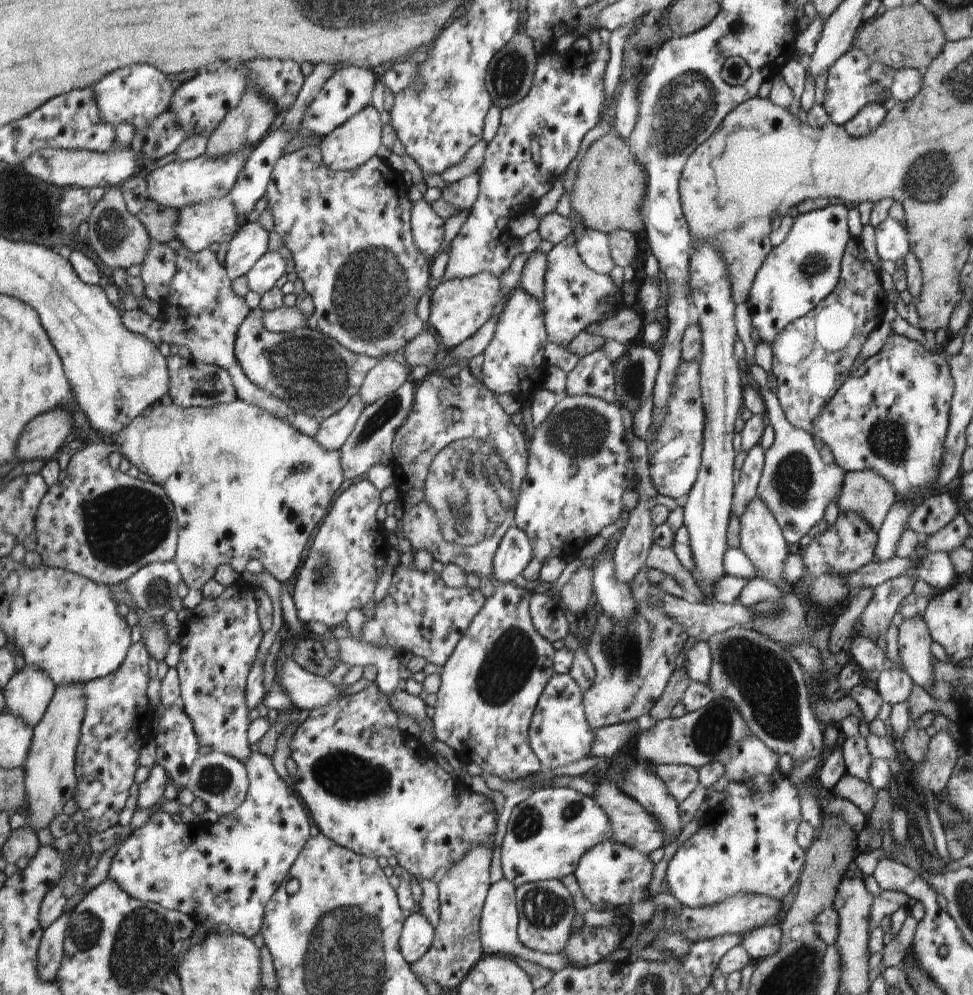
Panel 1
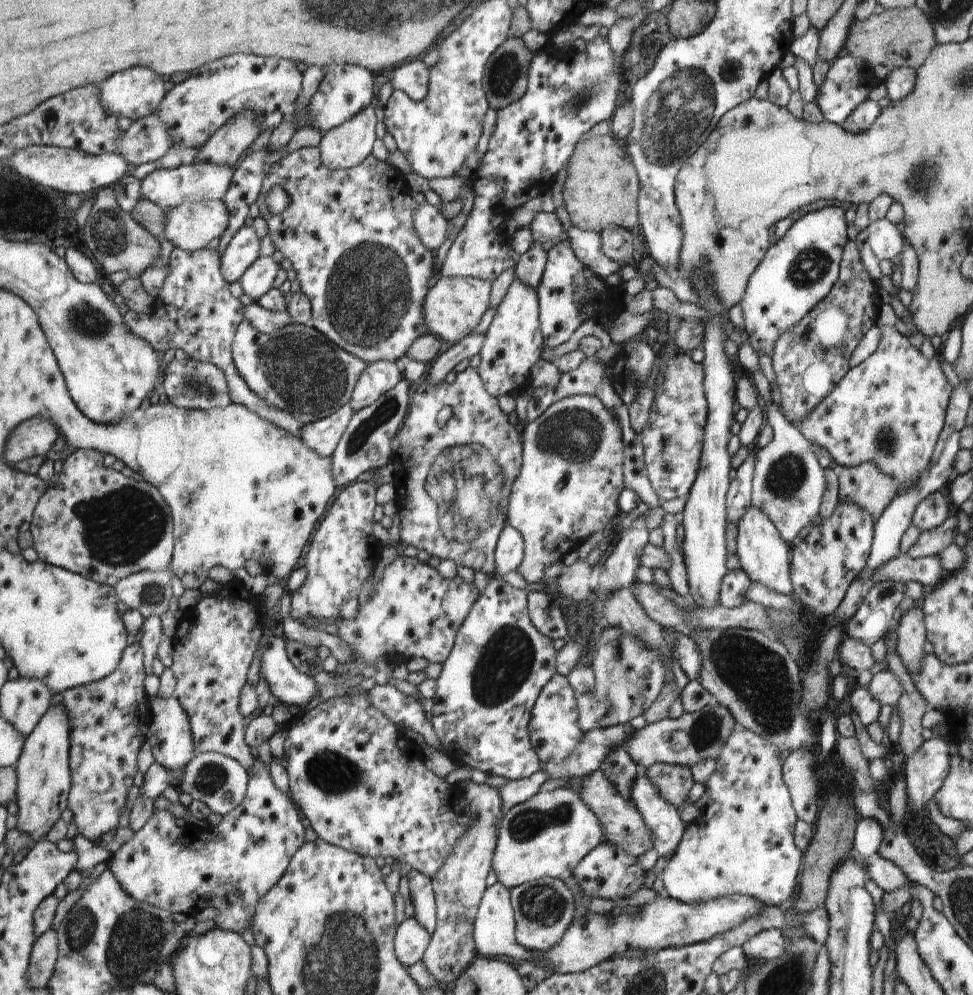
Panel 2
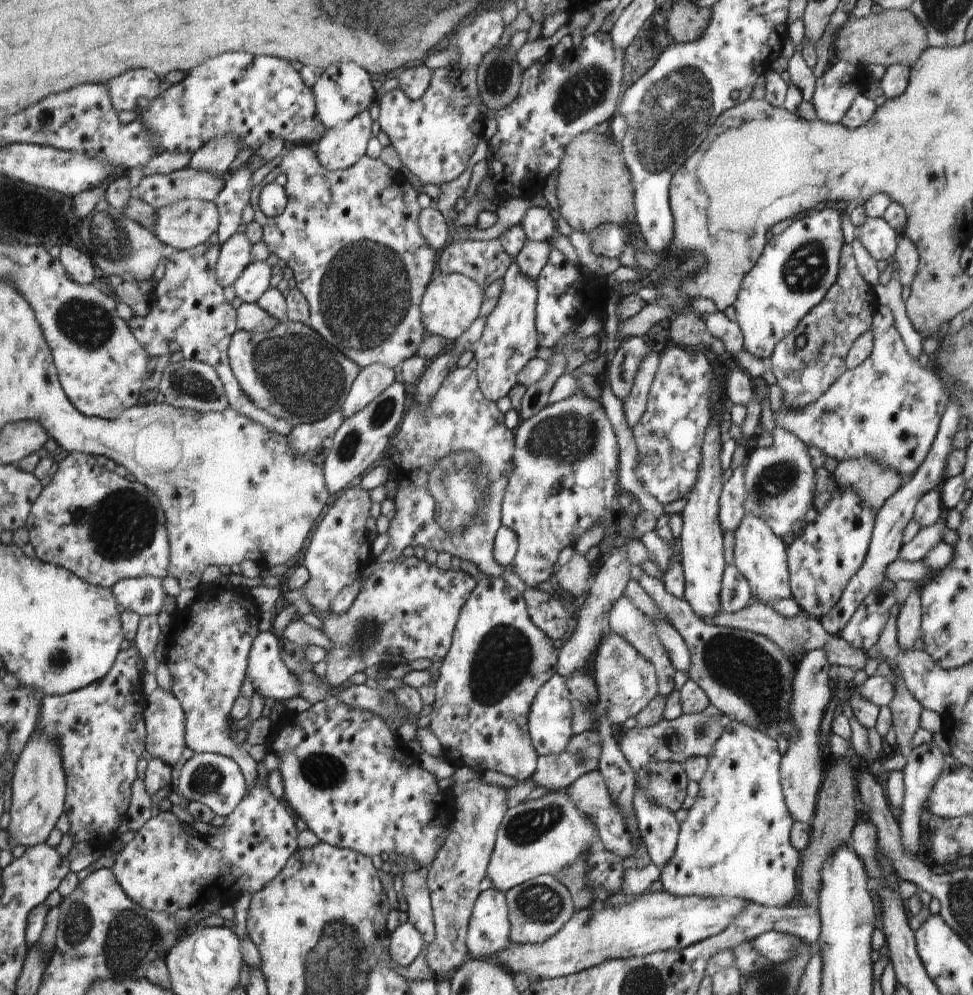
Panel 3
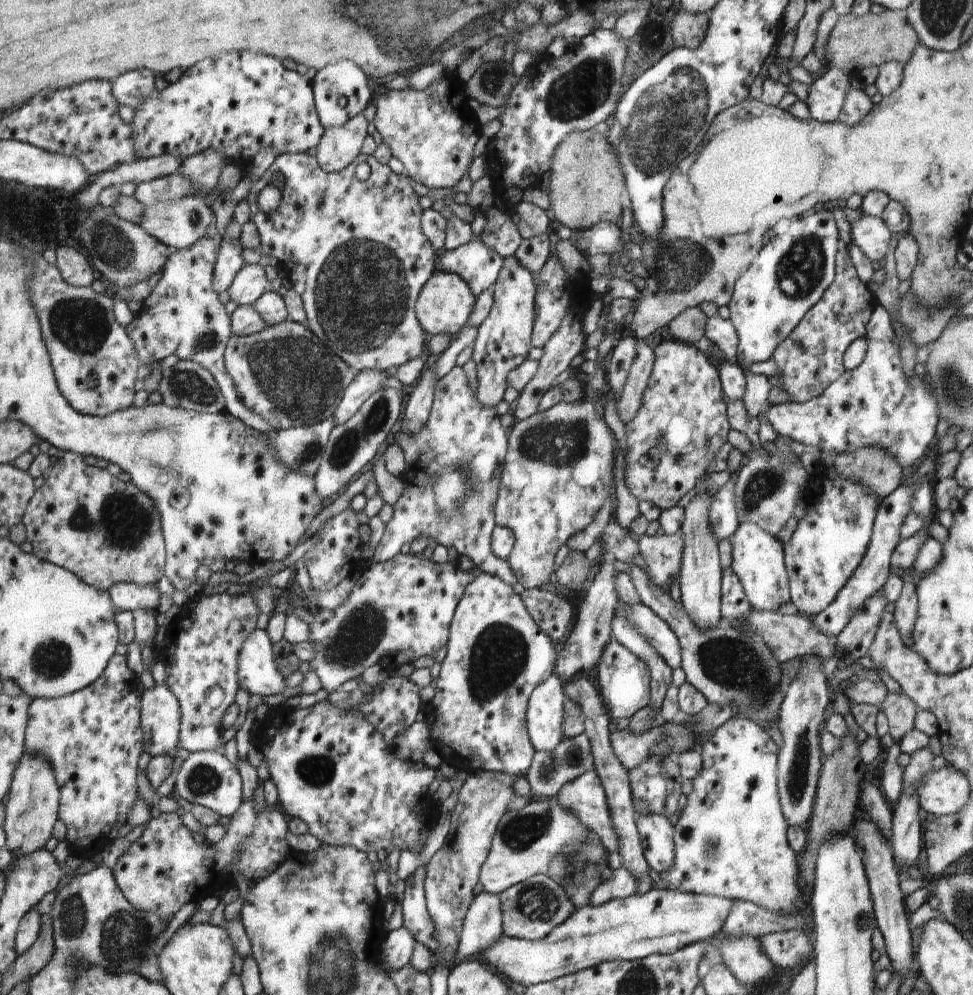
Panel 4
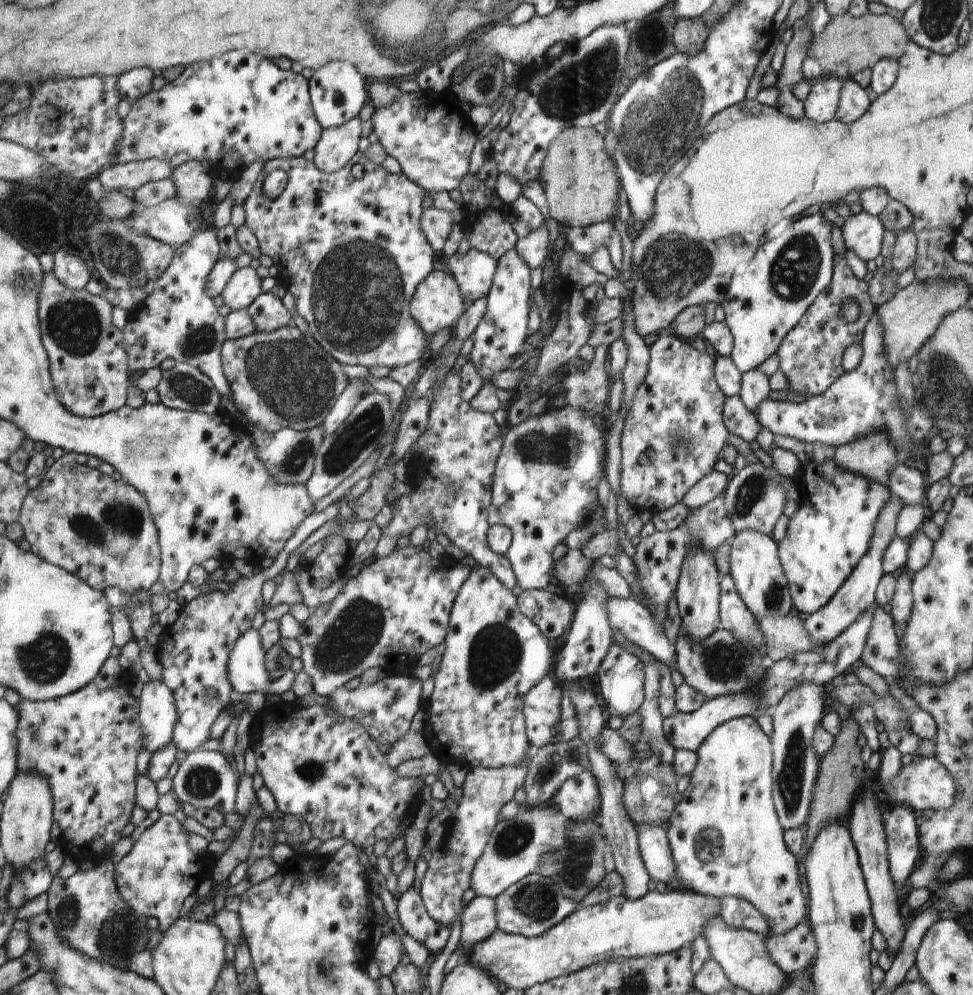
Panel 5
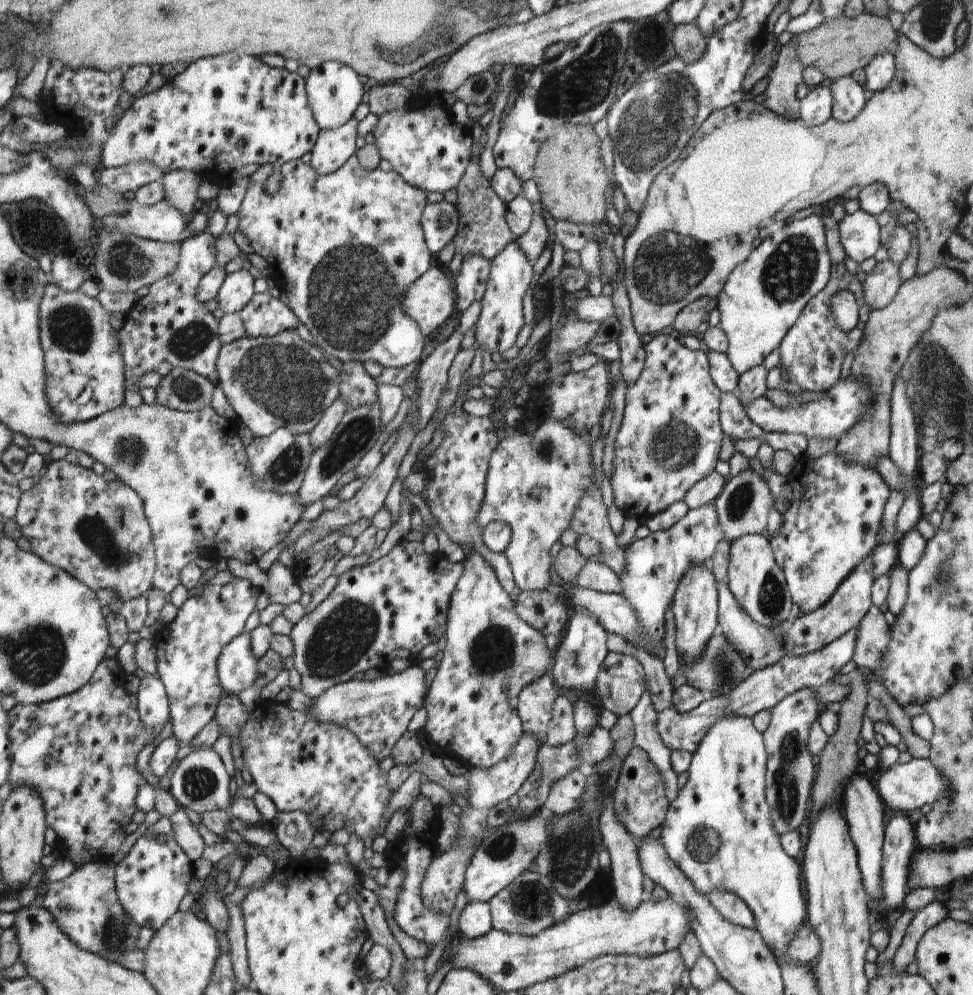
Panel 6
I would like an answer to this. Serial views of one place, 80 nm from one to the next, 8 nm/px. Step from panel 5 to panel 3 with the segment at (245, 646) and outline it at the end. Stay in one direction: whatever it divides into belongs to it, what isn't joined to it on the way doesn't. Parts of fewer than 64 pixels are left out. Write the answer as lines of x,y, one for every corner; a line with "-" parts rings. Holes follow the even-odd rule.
271,631
261,632
252,644
248,674
255,692
265,698
288,700
299,695
300,681
282,662
280,638

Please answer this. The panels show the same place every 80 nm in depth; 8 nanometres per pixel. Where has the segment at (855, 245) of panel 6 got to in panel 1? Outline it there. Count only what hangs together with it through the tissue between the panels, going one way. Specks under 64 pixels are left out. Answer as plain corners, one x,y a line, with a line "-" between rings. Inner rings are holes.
888,217
875,228
876,250
880,260
900,260
912,250
904,223

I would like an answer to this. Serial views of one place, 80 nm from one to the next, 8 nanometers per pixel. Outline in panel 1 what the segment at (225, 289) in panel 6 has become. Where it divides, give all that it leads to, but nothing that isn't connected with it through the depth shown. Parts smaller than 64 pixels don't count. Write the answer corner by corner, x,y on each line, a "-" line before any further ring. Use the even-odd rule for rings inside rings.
270,250
245,275
250,291
264,295
286,273
286,260
279,252

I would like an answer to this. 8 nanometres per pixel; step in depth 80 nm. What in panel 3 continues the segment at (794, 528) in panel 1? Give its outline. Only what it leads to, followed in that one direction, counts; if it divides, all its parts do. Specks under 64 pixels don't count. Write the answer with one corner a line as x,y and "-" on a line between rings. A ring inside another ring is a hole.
776,423
773,429
773,444
770,448
758,448
754,445
750,450
747,464
750,464
750,472
746,472
746,488
750,488
750,500
744,500
742,508
744,515
760,517
768,524
776,536
782,538
792,530
792,524
796,524
808,510
814,498
814,468
810,464
808,450
804,442
791,433
788,429
782,428

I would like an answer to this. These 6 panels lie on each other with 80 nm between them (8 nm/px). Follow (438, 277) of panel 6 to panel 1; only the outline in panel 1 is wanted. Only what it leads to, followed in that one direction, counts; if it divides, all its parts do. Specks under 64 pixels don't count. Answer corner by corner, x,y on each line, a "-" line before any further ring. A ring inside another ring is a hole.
480,272
472,277
440,280
434,285
430,300
430,316
426,322
438,332
448,351
458,348
471,339
492,317
493,309
500,300
500,277
492,272

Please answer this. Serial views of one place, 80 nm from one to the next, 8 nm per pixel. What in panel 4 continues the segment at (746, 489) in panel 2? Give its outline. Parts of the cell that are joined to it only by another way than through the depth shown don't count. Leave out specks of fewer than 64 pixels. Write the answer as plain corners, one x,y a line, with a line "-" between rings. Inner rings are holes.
737,472
711,498
709,506
709,525
715,539
720,542
730,539
734,531
740,526
735,507
735,487

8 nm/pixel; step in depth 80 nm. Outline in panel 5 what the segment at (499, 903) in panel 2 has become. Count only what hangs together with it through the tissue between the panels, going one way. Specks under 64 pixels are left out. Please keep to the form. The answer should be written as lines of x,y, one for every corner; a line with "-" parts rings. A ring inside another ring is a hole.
475,897
462,912
461,937
455,950
444,965
444,976
459,965
477,942
482,942
498,929
493,898

